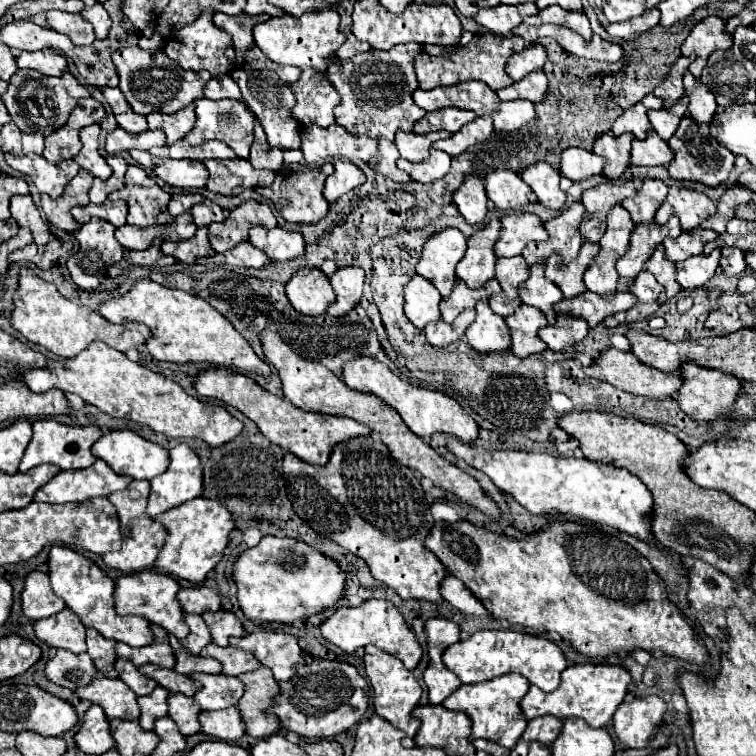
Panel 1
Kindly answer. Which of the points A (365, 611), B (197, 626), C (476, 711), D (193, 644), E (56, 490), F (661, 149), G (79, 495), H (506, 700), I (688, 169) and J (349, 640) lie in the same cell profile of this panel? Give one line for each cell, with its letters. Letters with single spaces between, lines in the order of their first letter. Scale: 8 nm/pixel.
A J
B D
C H
E G
F
I

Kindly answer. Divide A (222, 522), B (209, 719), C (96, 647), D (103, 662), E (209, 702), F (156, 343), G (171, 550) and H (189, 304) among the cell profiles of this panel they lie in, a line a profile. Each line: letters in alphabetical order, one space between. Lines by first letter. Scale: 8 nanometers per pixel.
A G
B
C D
E
F H

